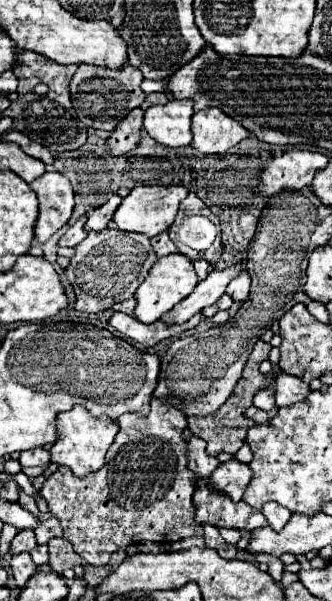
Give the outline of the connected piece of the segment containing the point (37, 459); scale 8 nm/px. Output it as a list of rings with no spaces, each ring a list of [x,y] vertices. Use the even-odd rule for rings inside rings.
[[[33,448],[33,450],[21,452],[19,464],[21,466],[49,466],[51,458],[49,458],[49,452],[45,448]]]

